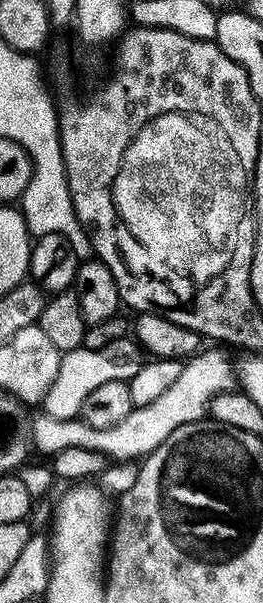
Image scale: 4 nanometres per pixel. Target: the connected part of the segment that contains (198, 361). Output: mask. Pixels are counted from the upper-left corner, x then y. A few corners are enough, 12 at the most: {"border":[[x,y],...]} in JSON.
{"border":[[202,349],[179,380],[115,427],[41,412],[36,453],[144,459],[235,386],[235,362]]}

